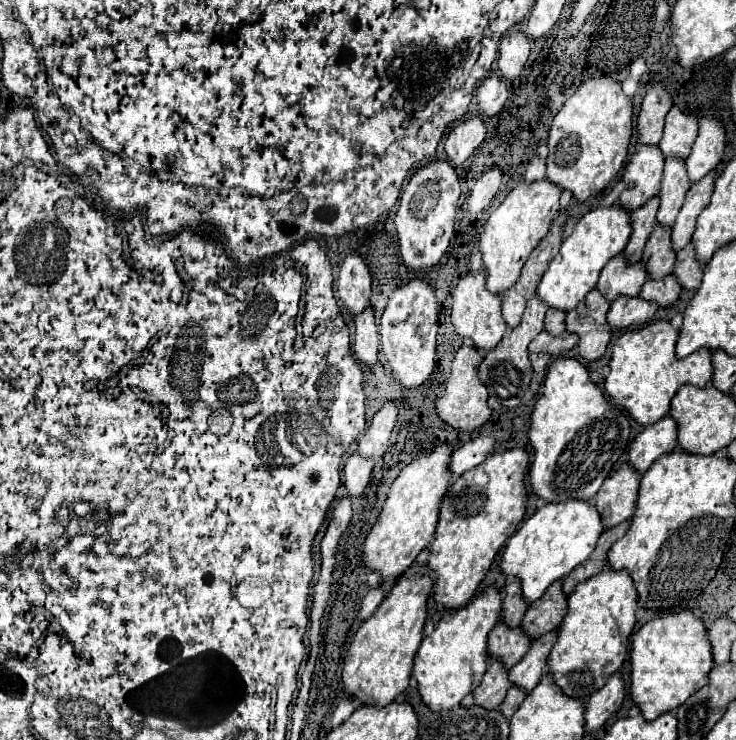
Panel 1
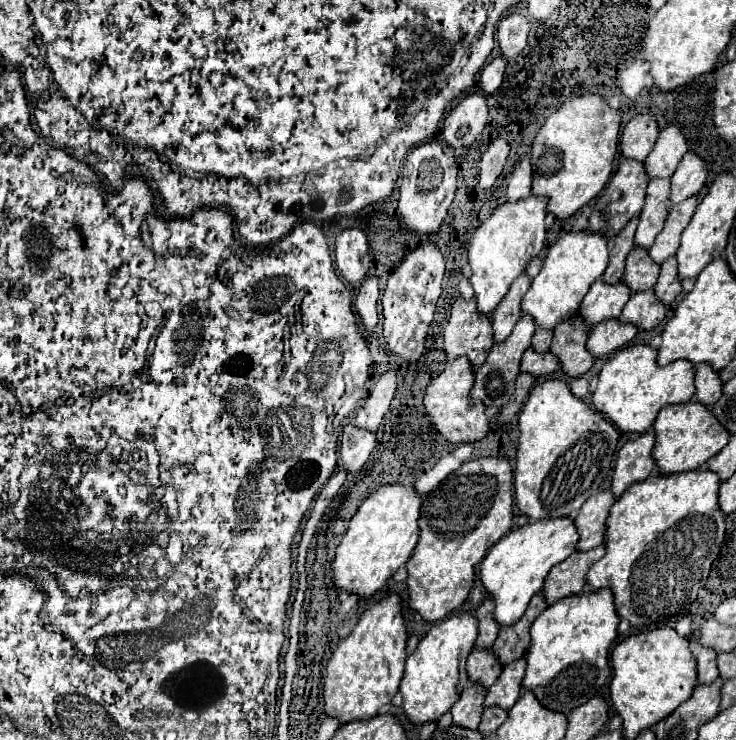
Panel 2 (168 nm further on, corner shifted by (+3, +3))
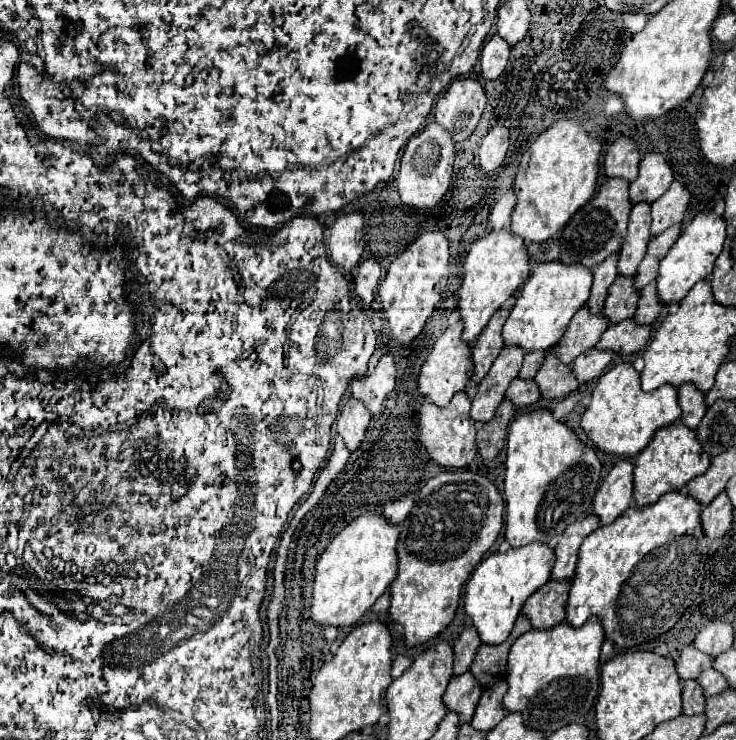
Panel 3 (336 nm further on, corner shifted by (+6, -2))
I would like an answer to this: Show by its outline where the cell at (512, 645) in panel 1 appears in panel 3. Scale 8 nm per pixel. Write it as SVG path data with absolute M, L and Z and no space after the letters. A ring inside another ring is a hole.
M466 671L462 675L452 677L446 693L444 693L444 703L450 711L458 711L460 723L468 723L474 715L474 709L482 697L484 689L478 685L476 677Z

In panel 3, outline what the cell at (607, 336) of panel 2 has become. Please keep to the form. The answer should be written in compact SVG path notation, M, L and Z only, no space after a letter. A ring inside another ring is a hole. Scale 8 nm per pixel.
M592 347L584 355L576 357L576 361L572 363L576 379L580 383L588 383L594 377L600 377L604 373L604 369L608 367L608 363L612 361L612 357L614 357L614 351L604 351L604 349Z

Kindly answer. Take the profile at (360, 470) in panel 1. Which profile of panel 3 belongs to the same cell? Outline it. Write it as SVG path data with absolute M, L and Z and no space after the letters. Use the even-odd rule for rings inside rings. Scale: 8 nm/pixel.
M350 399L344 405L344 409L340 411L340 417L336 421L336 429L338 429L338 435L344 439L346 447L350 449L350 453L360 449L370 419L372 417L370 417L368 409L364 409L364 405L356 403L354 399Z

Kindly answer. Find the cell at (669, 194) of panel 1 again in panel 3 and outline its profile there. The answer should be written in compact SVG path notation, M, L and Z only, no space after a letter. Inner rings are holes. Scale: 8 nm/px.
M648 201L636 203L630 213L628 237L624 239L622 249L620 249L620 261L618 261L620 275L636 275L636 269L646 255L646 245L652 239L650 223L652 223L650 203Z

